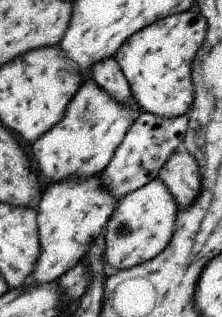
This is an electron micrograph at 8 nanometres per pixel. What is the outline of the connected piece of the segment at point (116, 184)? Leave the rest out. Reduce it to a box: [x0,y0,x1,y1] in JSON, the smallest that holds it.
[100,112,188,200]

